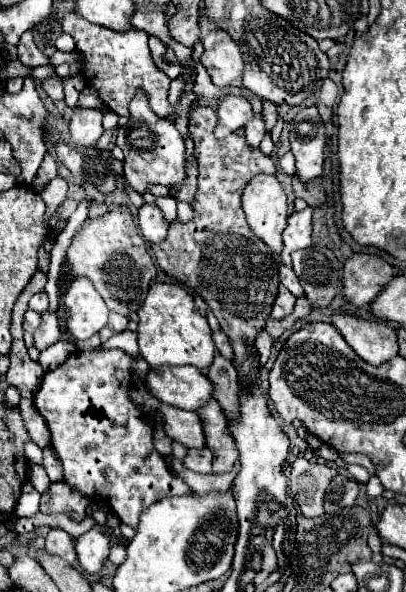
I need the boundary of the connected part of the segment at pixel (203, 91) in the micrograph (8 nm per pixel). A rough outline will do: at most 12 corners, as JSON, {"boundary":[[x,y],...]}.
{"boundary":[[201,63],[194,84],[197,98],[220,100],[228,89],[216,87]]}

